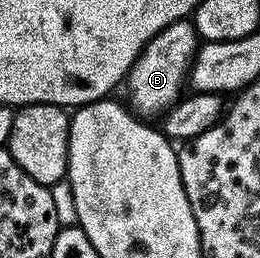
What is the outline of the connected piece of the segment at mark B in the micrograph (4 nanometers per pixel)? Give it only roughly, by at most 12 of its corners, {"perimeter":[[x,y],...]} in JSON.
{"perimeter":[[173,22],[143,46],[128,75],[139,115],[183,97],[200,39]]}

